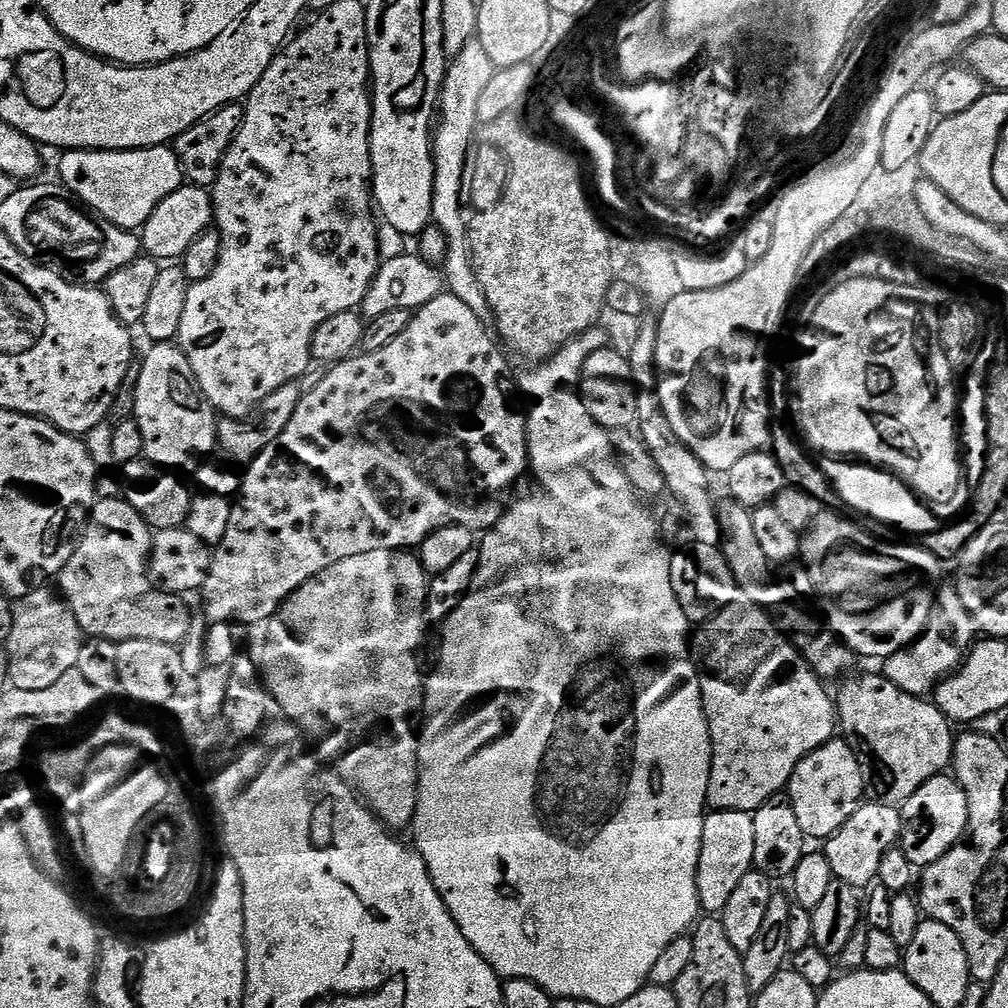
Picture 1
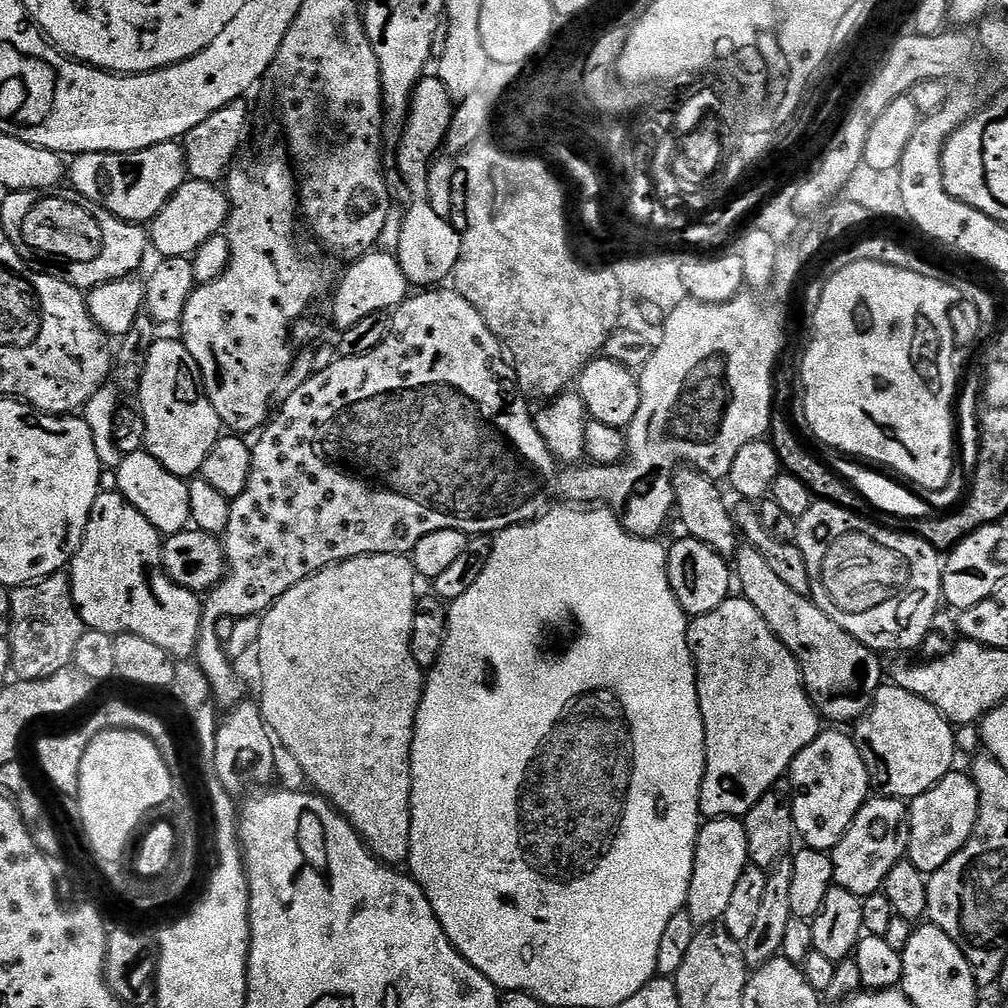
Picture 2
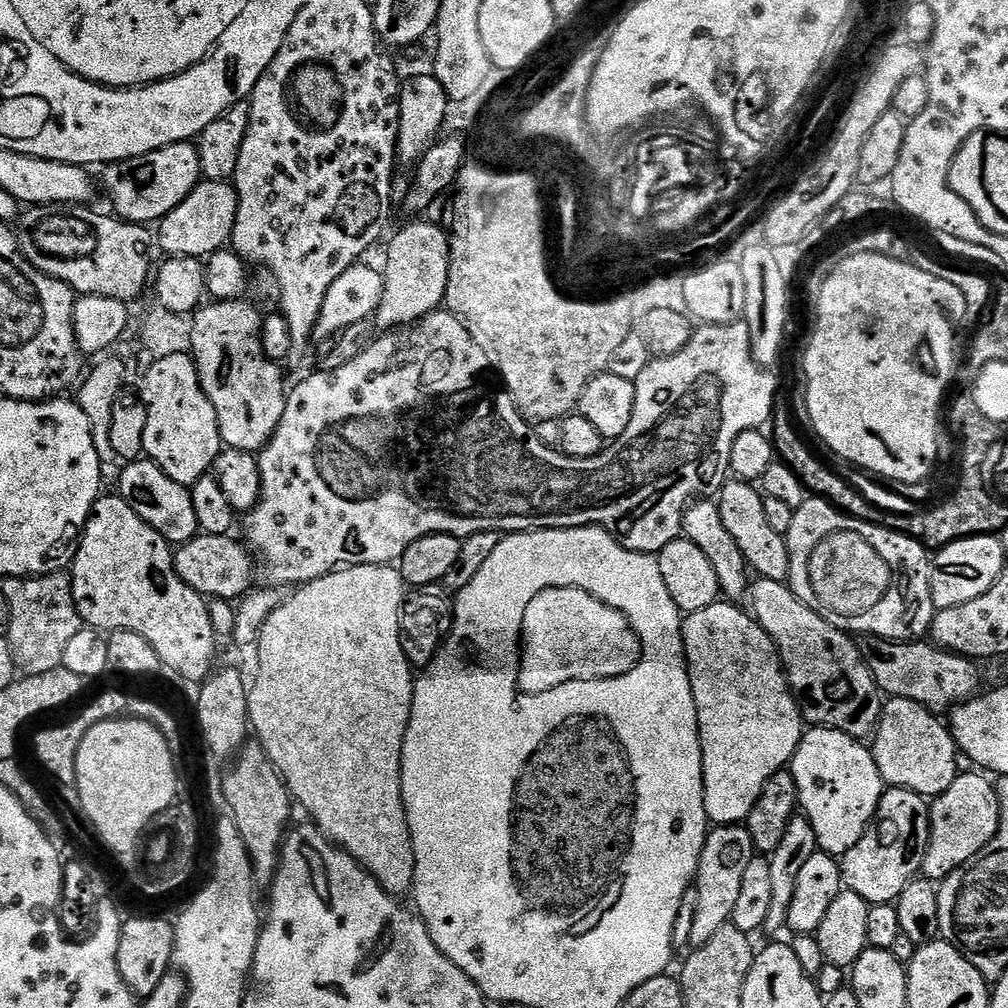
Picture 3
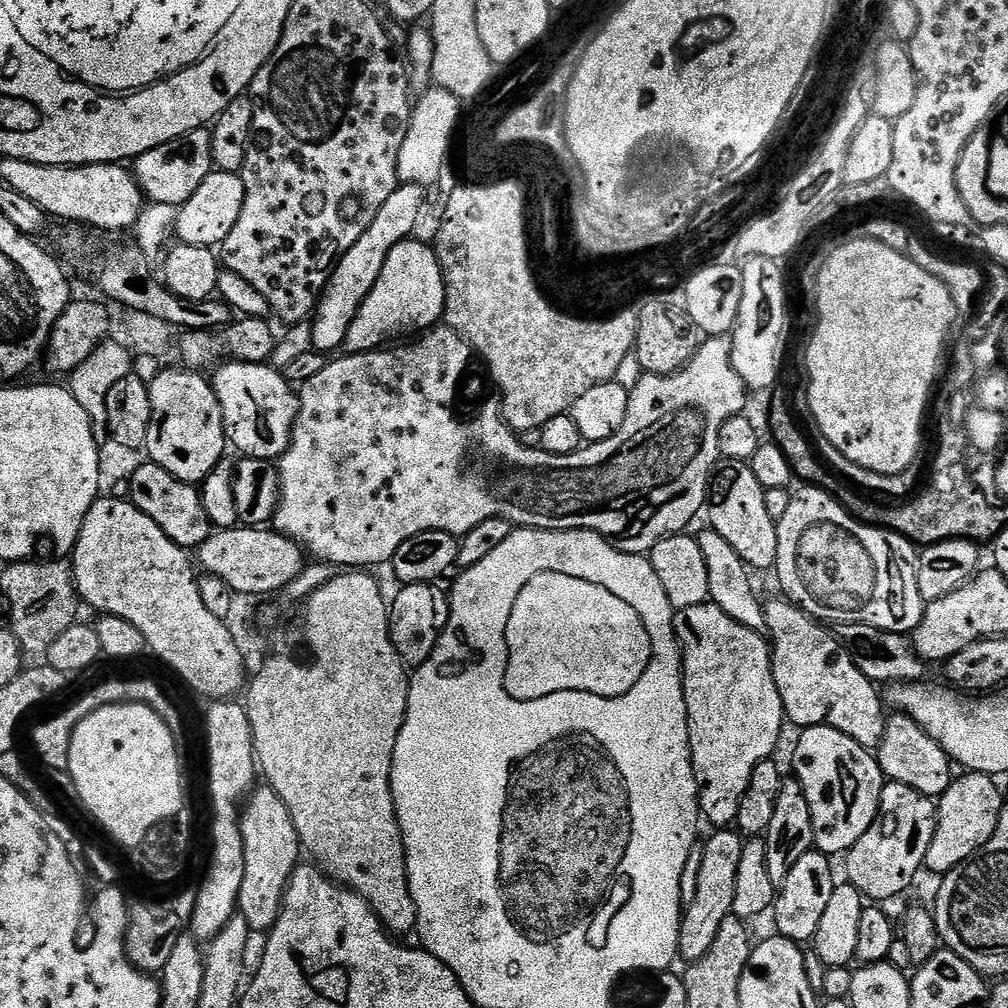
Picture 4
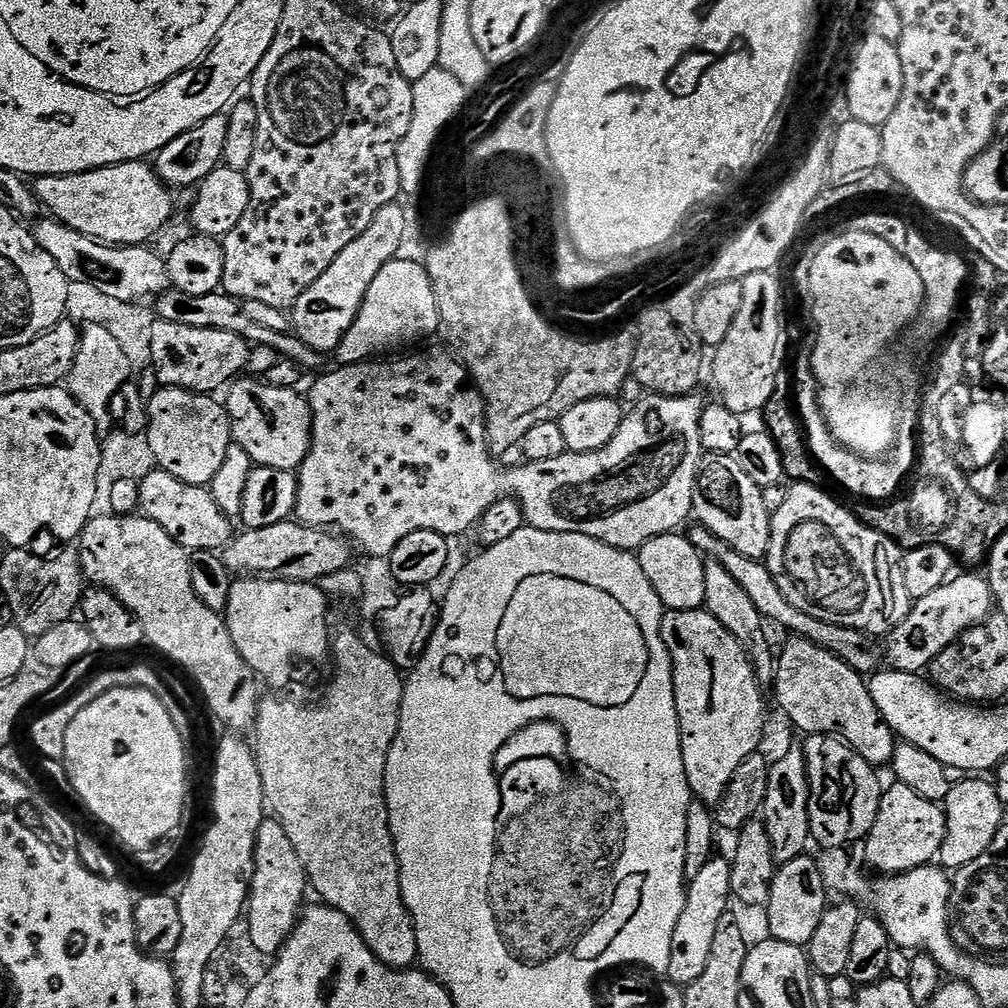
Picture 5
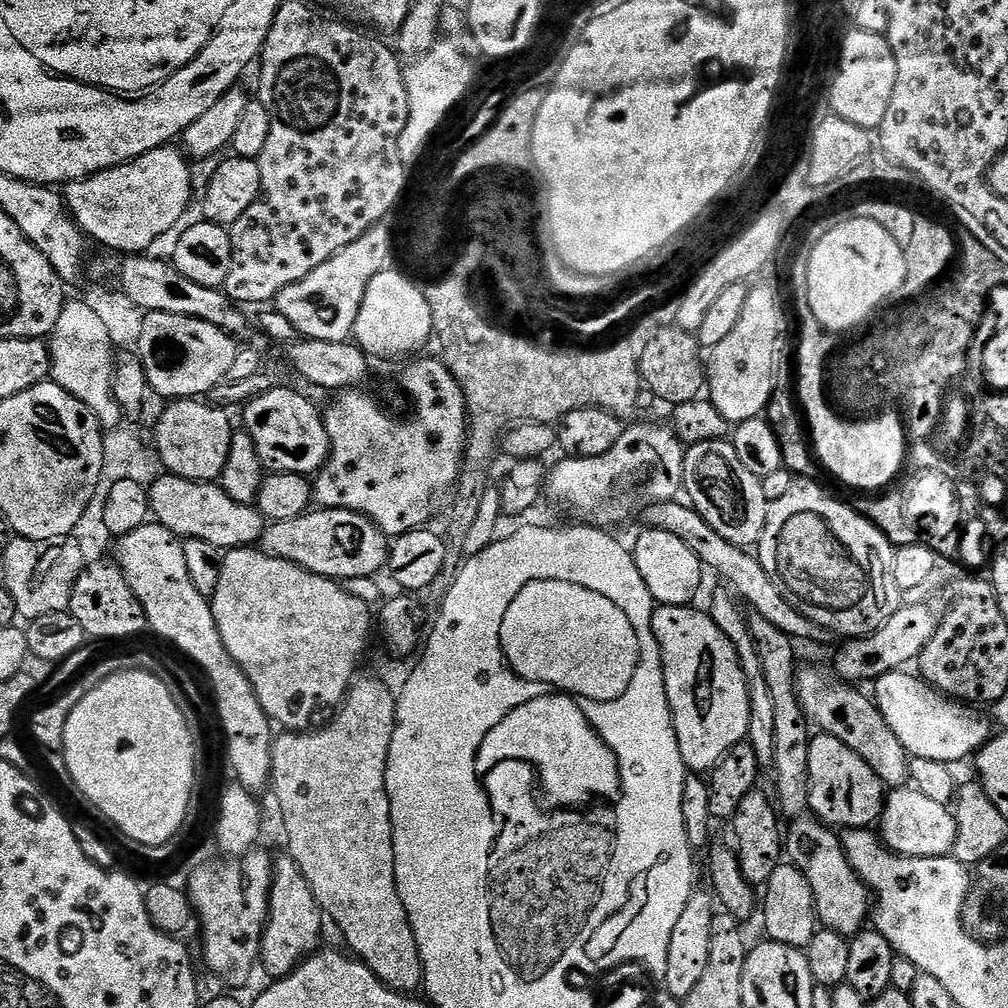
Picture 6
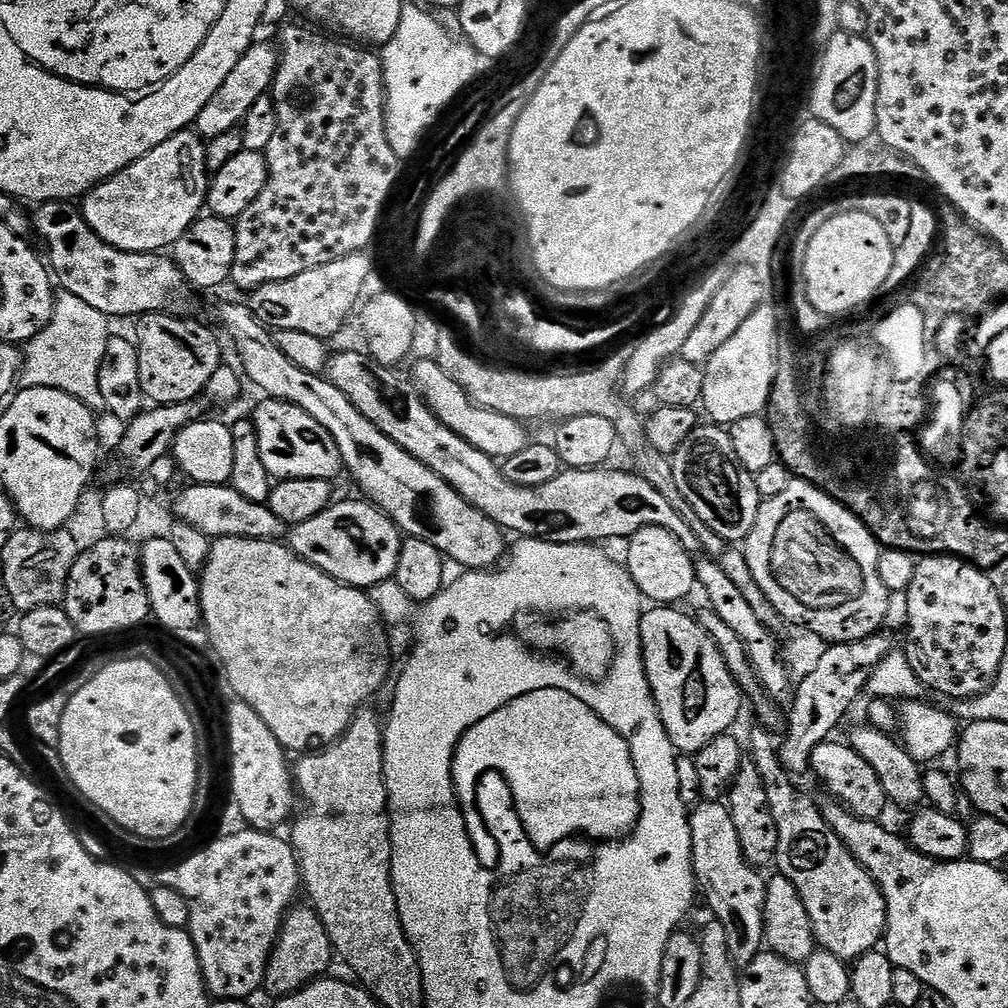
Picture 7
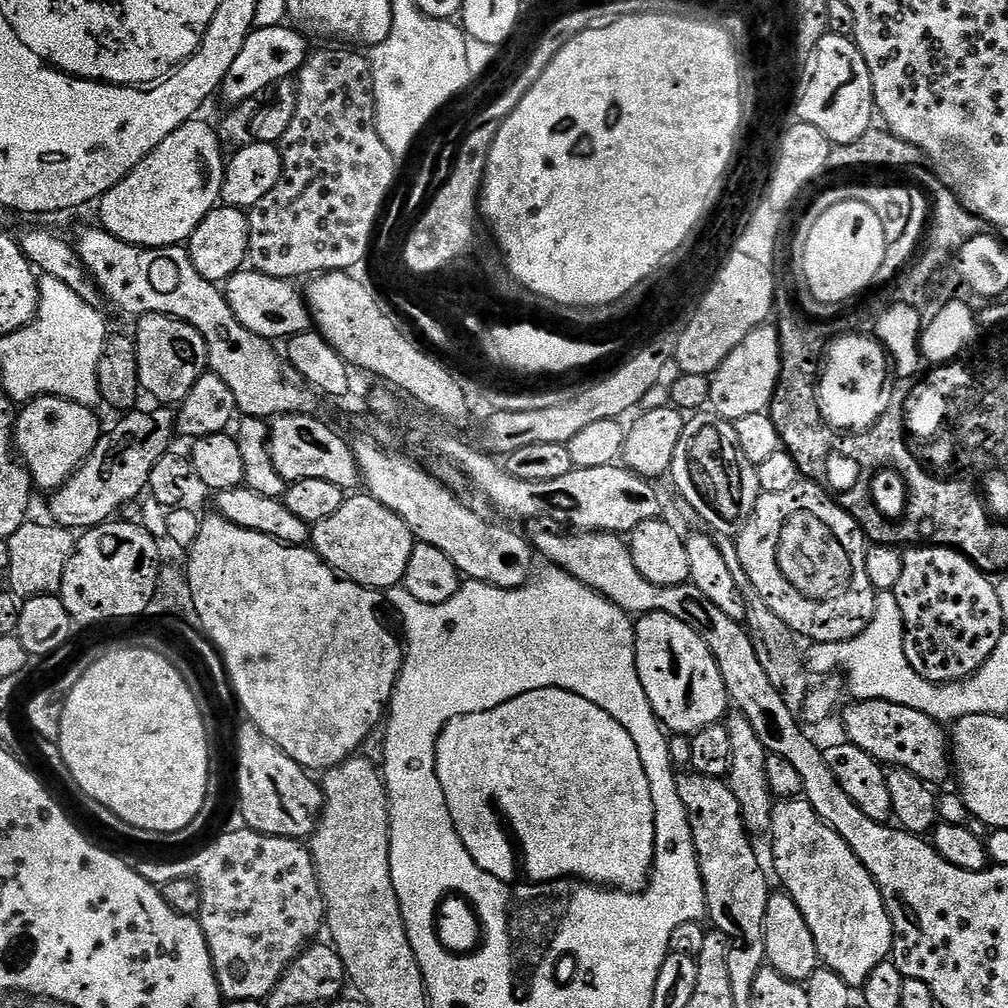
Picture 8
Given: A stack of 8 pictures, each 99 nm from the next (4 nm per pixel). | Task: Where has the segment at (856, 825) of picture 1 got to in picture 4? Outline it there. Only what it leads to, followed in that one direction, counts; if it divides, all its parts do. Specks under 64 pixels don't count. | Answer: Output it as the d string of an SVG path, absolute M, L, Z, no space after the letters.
M885 783L880 795L880 809L870 830L866 830L846 853L847 883L853 884L861 896L872 902L884 902L880 900L892 900L902 895L924 868L926 850L930 850L936 829L936 806L933 797L923 796L910 786Z

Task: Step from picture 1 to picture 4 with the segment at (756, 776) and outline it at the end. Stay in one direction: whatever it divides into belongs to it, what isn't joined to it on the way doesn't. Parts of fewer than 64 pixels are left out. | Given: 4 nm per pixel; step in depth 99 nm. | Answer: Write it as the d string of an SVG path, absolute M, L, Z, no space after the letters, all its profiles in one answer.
M711 602L679 609L672 617L672 625L676 641L680 643L688 739L692 769L700 790L700 811L707 823L709 820L716 824L712 826L724 830L735 825L738 806L742 806L742 794L746 794L754 770L762 761L773 759L772 751L779 746L786 725L782 694L778 694L772 673L772 650L761 633L742 626L742 622L734 622L726 610Z

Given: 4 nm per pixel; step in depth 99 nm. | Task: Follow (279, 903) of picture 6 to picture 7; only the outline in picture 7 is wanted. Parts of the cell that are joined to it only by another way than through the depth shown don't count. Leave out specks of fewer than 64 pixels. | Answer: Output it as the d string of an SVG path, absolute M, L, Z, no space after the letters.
M293 906L284 918L284 927L280 929L280 937L272 948L272 953L264 975L263 995L272 996L273 1001L293 996L308 984L321 979L324 972L334 961L334 949L330 942L330 934L326 934L326 926L322 926L322 918L311 906Z

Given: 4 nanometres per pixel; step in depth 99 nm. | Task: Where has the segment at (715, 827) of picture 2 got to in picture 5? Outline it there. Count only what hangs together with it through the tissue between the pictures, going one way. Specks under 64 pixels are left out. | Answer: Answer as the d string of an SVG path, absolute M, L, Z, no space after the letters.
M716 854L693 880L687 881L682 914L674 926L674 942L670 942L670 966L666 976L671 983L681 986L693 984L706 971L718 921L730 910L731 904L728 903L734 900L730 886L731 869L731 859L724 857L723 860Z

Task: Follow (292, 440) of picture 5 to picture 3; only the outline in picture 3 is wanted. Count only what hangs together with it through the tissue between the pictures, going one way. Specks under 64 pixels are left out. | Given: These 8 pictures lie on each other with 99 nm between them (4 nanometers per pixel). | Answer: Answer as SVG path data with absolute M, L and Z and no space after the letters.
M244 298L217 300L197 308L191 317L192 350L190 355L196 361L202 390L214 406L221 441L230 448L259 453L260 449L267 446L268 439L272 437L282 418L286 399L286 384L284 388L284 376L280 373L281 365L275 360L268 359L260 344L262 312L259 312L254 305L247 304L248 302Z

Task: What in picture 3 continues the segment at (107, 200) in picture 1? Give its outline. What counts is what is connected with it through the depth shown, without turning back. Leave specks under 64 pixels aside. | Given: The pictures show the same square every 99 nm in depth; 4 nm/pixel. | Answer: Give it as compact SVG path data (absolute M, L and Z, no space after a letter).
M192 142L171 144L138 158L122 160L119 164L105 164L101 172L104 173L98 176L98 180L102 185L102 192L112 199L111 211L129 224L145 226L152 226L163 220L202 180L198 150Z

